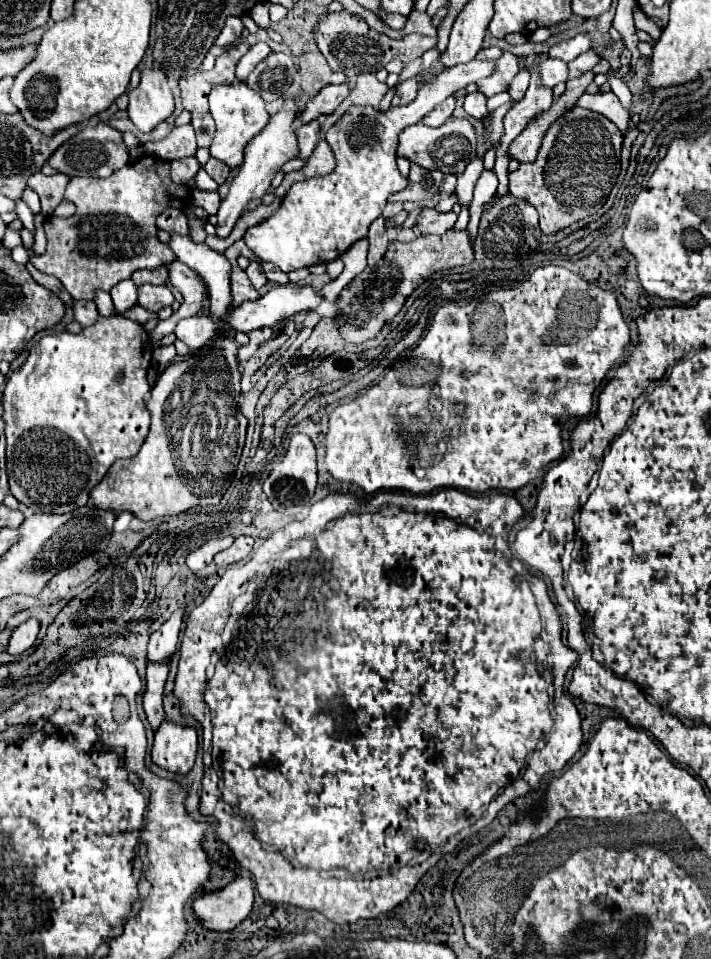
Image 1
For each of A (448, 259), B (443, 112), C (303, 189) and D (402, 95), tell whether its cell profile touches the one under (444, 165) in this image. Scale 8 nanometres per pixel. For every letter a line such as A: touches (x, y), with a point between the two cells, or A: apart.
A: apart
B: touches (435, 126)
C: touches (400, 135)
D: apart

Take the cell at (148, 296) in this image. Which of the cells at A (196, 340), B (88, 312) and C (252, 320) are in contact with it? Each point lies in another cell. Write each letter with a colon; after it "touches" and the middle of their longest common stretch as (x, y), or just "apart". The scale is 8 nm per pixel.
A: apart
B: apart
C: apart

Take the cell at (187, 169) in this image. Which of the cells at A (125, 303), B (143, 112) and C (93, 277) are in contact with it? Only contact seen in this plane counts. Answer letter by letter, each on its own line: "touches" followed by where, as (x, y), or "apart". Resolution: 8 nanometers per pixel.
A: apart
B: apart
C: touches (172, 179)

